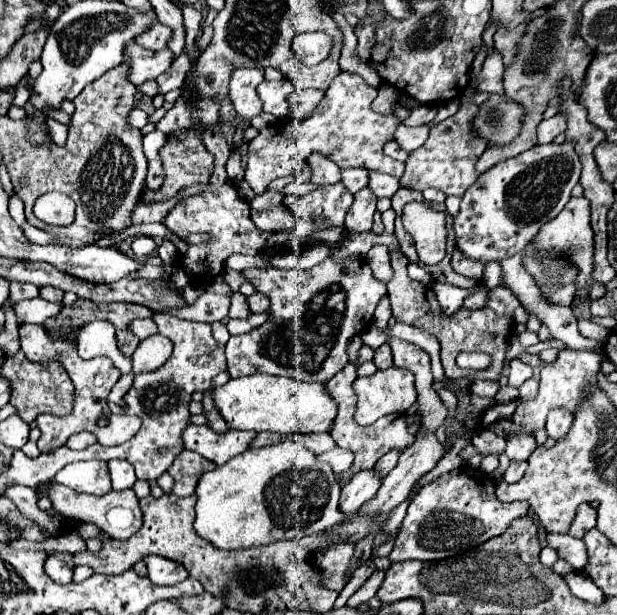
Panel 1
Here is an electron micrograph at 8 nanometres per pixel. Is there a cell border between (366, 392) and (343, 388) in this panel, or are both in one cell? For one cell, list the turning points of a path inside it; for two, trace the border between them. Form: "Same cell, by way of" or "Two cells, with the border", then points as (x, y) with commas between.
Two cells, with the border (358, 377), (354, 383), (355, 394), (357, 394), (358, 398), (355, 412), (355, 422), (357, 424), (368, 426), (387, 415), (406, 414)

